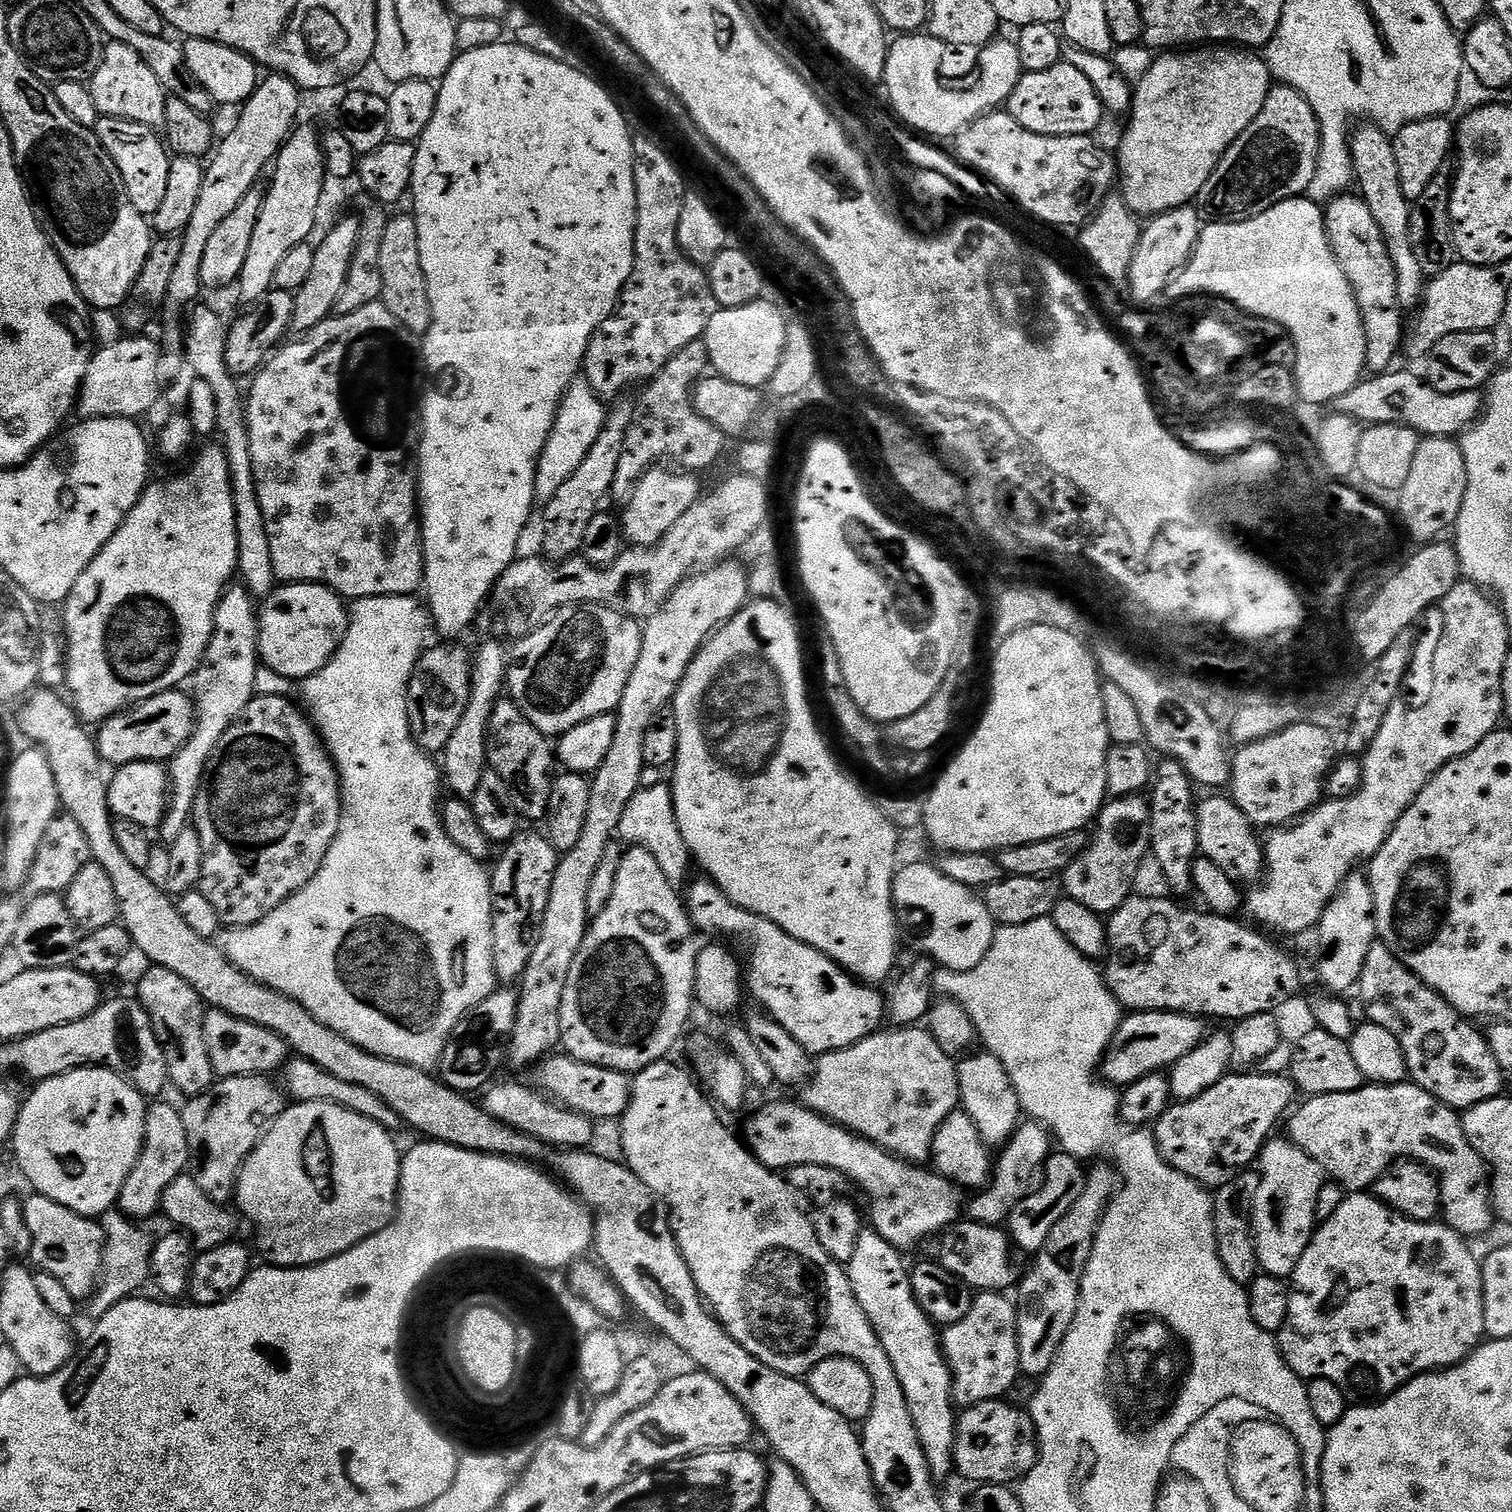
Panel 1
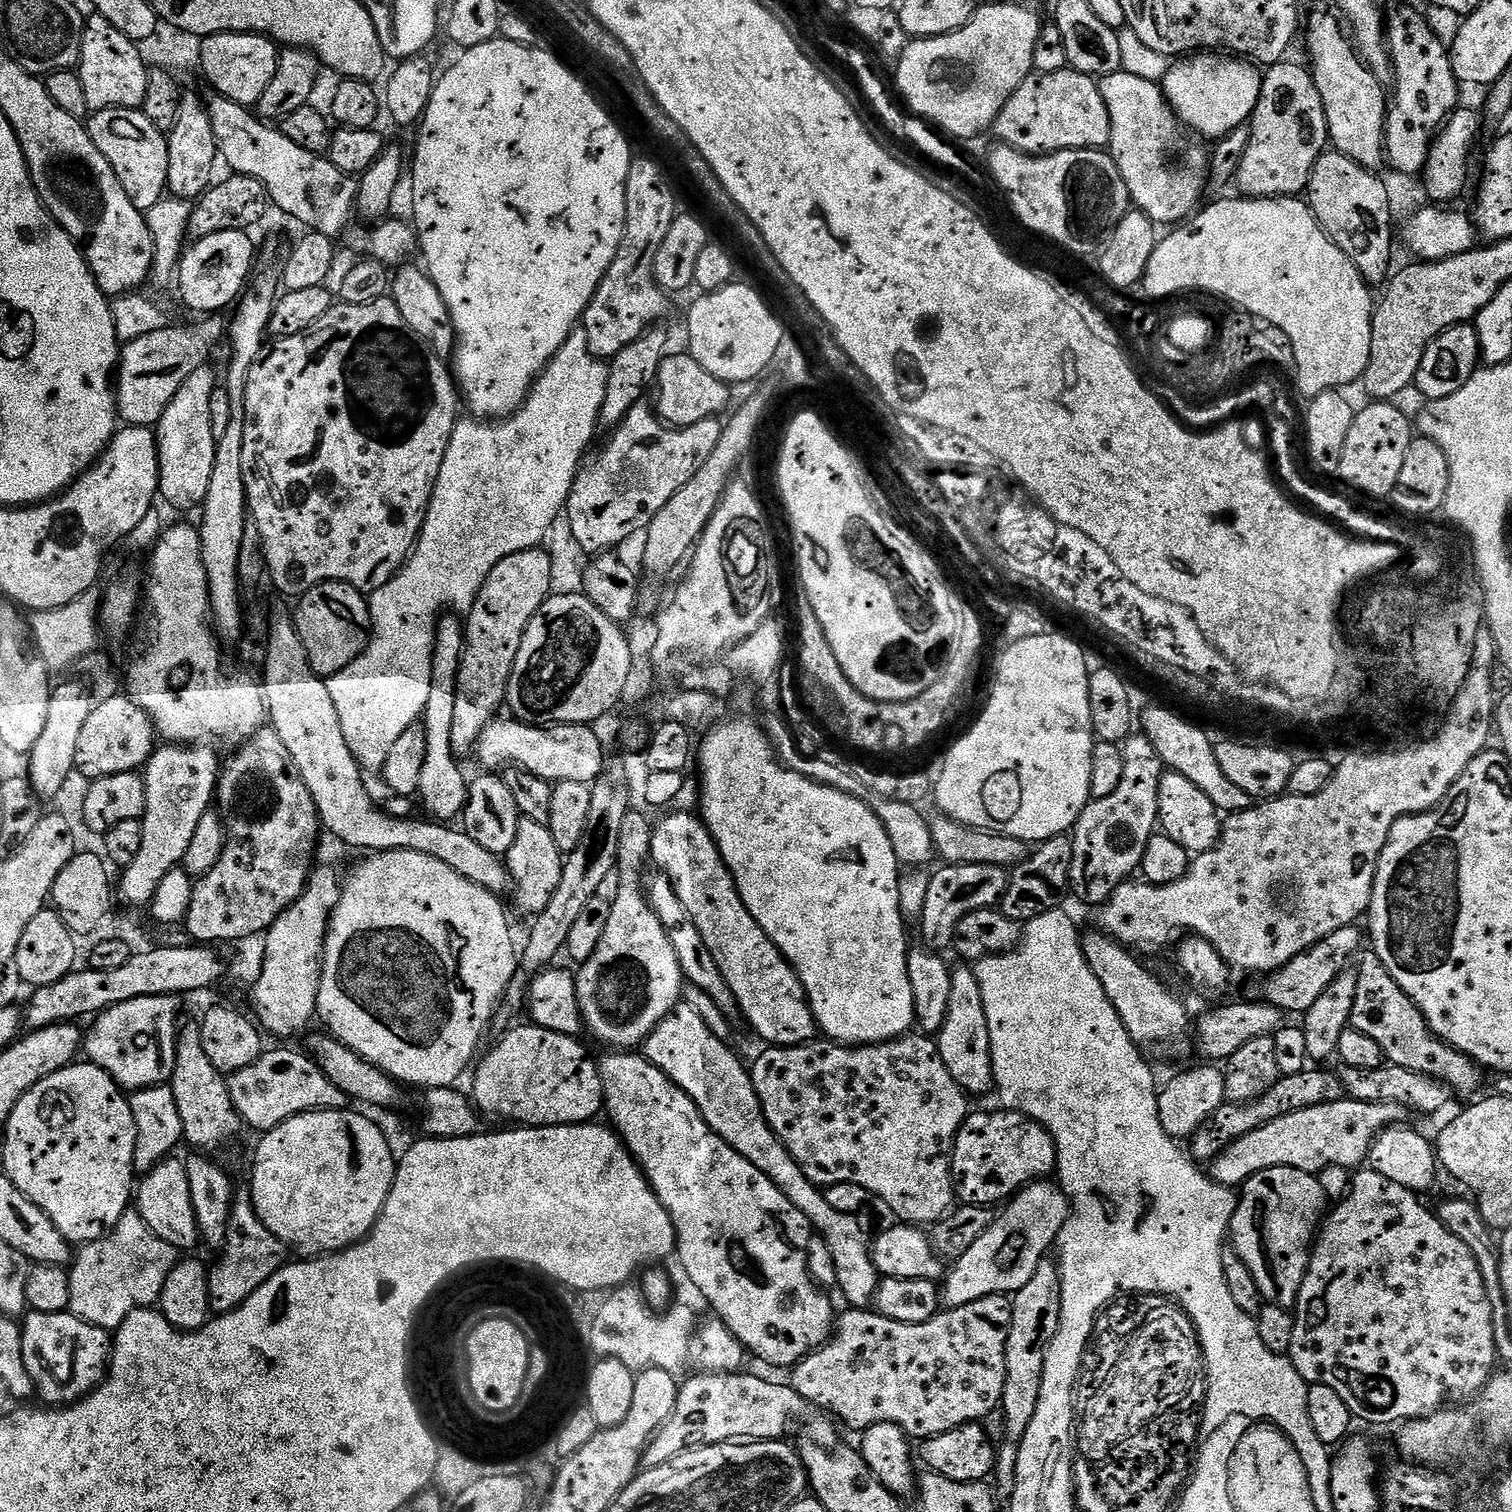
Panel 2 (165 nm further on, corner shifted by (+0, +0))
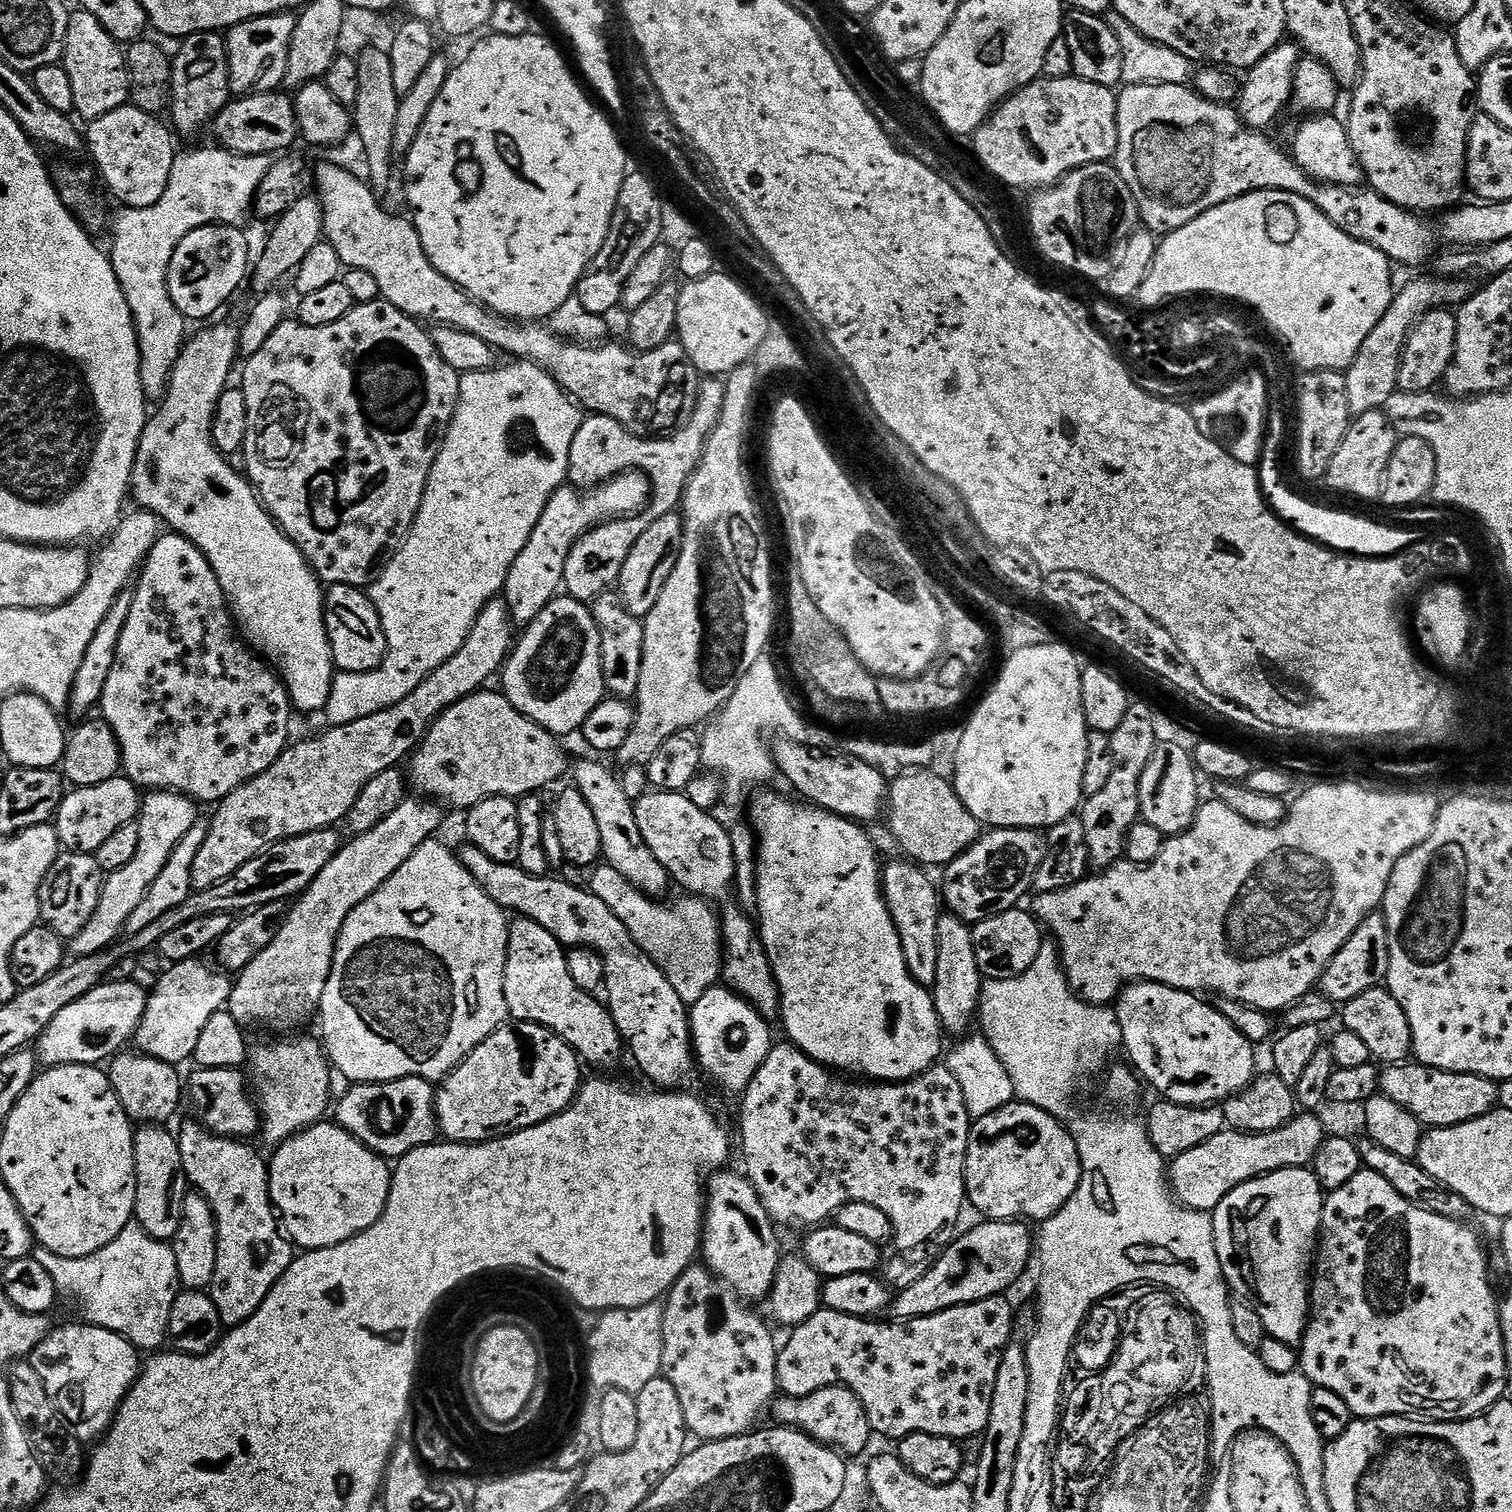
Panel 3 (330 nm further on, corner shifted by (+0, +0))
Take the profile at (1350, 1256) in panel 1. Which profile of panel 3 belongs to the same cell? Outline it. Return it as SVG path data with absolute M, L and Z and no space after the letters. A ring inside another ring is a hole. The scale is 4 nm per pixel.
M1367 1170L1354 1174L1346 1186L1327 1193L1320 1223L1318 1255L1314 1260L1314 1275L1310 1280L1308 1328L1304 1331L1304 1341L1298 1346L1299 1371L1315 1387L1334 1390L1334 1394L1338 1394L1338 1398L1350 1406L1353 1417L1373 1420L1379 1416L1410 1416L1431 1418L1437 1422L1469 1420L1480 1415L1483 1408L1494 1406L1499 1400L1505 1399L1504 1387L1509 1387L1510 1382L1506 1378L1498 1296L1492 1293L1490 1256L1487 1251L1484 1253L1484 1244L1479 1234L1466 1225L1464 1220L1451 1220L1414 1206L1402 1198L1402 1194L1398 1194L1398 1190L1394 1190L1394 1186L1390 1186L1382 1174Z

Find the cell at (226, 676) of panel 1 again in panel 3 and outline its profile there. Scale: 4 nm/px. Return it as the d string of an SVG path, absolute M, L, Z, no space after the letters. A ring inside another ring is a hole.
M152 790L141 799L138 817L138 850L134 854L134 859L127 866L122 866L122 870L107 873L98 898L98 910L94 910L90 922L86 922L86 926L82 926L82 930L70 942L70 952L73 957L96 954L121 939L130 914L138 910L142 898L146 898L150 886L154 886L154 878L162 874L170 854L174 854L174 846L178 846L178 842L186 838L190 826L196 824L198 819L196 808L198 809L197 801L191 796L183 796L180 792Z

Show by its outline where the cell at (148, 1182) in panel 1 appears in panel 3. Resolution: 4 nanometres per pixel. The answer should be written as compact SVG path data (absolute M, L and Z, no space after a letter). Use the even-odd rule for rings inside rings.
M125 1050L112 1057L106 1068L108 1081L110 1086L114 1086L114 1094L118 1094L118 1102L122 1102L122 1106L126 1110L126 1114L140 1126L164 1126L169 1122L168 1119L175 1114L180 1108L180 1100L185 1099L186 1084L180 1080L181 1069L175 1064L167 1064L153 1056L146 1056L139 1050Z

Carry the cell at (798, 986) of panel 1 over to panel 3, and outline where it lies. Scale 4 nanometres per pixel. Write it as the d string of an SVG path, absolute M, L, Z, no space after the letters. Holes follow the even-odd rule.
M648 790L641 800L635 801L635 805L638 830L642 830L646 846L654 850L654 858L662 862L669 877L675 883L677 880L684 887L685 893L718 906L723 983L737 992L743 1000L750 1001L765 1020L775 1021L780 1015L780 987L776 984L753 917L751 920L734 899L736 863L731 831L727 827L723 828L711 811L704 811L696 806L684 792Z

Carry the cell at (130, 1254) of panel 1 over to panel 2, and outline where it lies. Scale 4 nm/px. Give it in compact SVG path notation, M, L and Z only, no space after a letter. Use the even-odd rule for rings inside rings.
M129 1208L102 1239L83 1245L75 1253L68 1272L71 1278L69 1311L96 1328L115 1331L134 1310L153 1307L159 1301L162 1286L179 1258L179 1251L158 1238L146 1226L139 1212Z

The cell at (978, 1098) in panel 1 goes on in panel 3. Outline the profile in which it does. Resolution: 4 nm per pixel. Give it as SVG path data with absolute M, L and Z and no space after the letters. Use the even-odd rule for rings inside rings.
M951 914L941 915L938 922L938 974L931 989L932 1001L940 1015L940 1026L949 1037L964 1038L978 1020L984 980L974 954L973 925Z

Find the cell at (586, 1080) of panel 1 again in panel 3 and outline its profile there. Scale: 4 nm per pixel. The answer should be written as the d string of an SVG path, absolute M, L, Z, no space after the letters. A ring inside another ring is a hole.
M509 1022L505 1024L503 1028L499 1028L494 1034L490 1034L490 1038L486 1038L486 1042L482 1042L453 1072L448 1073L448 1075L444 1077L436 1094L436 1122L439 1131L442 1133L445 1141L454 1144L485 1144L487 1140L496 1140L499 1136L508 1136L512 1132L519 1132L521 1128L538 1126L542 1122L554 1118L559 1112L566 1111L568 1107L572 1105L582 1083L580 1068L582 1069L580 1057L577 1056L573 1048L570 1047L563 1038L556 1035L555 1032L552 1032L548 1028L543 1028L541 1024Z

